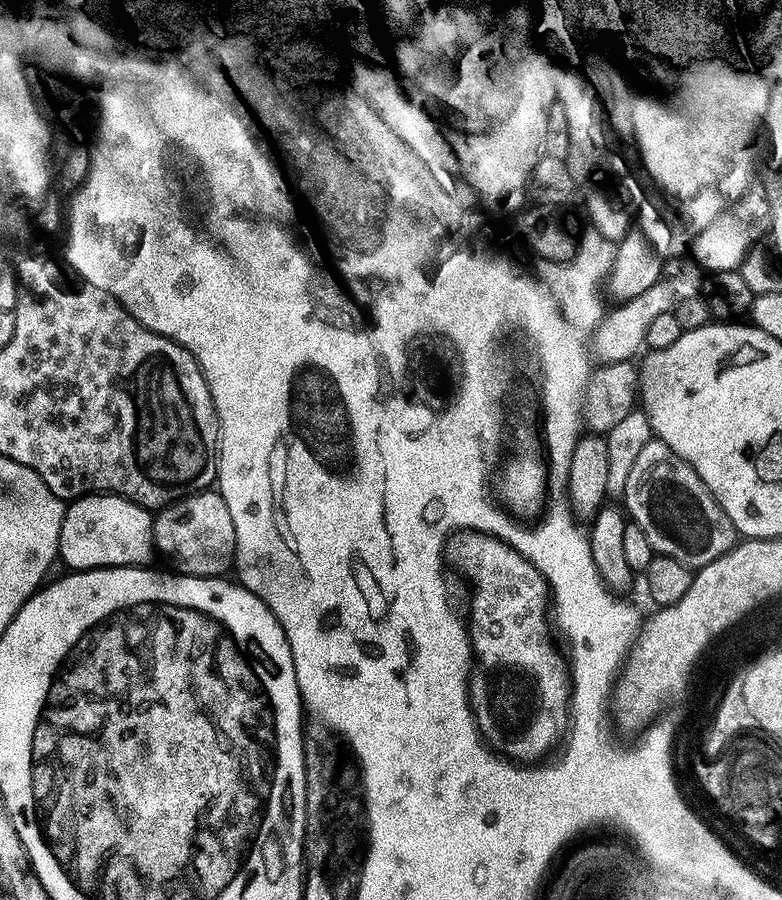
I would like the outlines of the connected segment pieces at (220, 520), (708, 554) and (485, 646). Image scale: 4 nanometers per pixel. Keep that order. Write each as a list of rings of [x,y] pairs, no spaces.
[[[205,490],[196,492],[193,496],[185,496],[183,500],[169,504],[167,508],[159,509],[155,513],[152,522],[152,543],[155,551],[159,555],[161,552],[173,564],[171,567],[177,573],[186,576],[223,577],[227,573],[224,571],[231,569],[236,559],[236,531],[234,518],[230,518],[230,506],[216,490]]]
[[[655,438],[646,442],[639,451],[626,478],[622,497],[627,519],[637,524],[642,534],[646,534],[653,553],[674,558],[674,562],[682,562],[682,566],[693,570],[714,562],[720,555],[726,555],[738,543],[738,533],[730,518],[726,518],[722,511],[715,512],[711,507],[708,509],[700,505],[712,503],[712,494],[696,471],[685,460],[678,458],[670,446]]]
[[[453,532],[448,537],[448,543],[444,546],[444,559],[451,567],[453,564],[472,583],[472,601],[468,604],[468,612],[466,608],[466,627],[468,629],[468,638],[472,641],[475,671],[471,673],[468,685],[468,703],[472,709],[472,715],[476,718],[476,728],[488,747],[495,750],[499,755],[513,762],[531,765],[537,758],[547,757],[544,755],[555,746],[556,739],[558,739],[558,744],[561,737],[567,733],[570,723],[570,669],[561,649],[559,652],[552,645],[553,633],[550,631],[550,593],[548,584],[544,581],[544,576],[541,575],[539,570],[533,567],[531,562],[525,559],[524,556],[515,552],[510,545],[505,544],[497,536],[487,536],[484,532]]]

